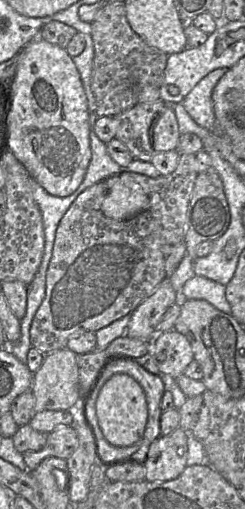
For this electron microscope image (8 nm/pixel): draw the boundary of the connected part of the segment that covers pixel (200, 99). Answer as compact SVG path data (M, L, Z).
M218 68L211 71L197 83L182 102L192 119L205 129L216 129L217 119L213 109L212 92L228 70L228 68Z

